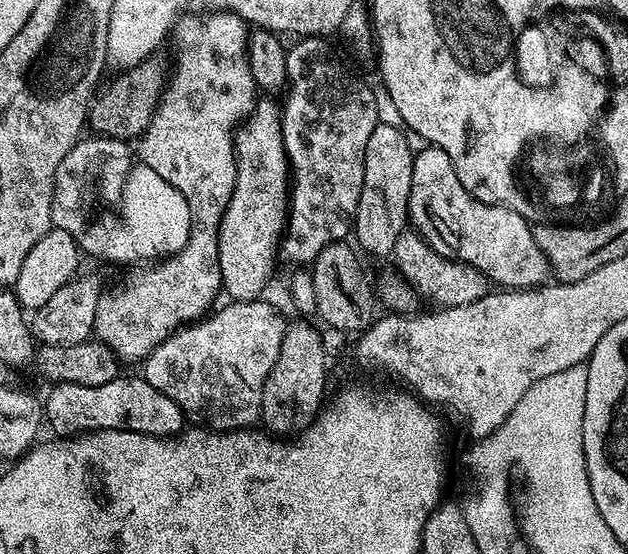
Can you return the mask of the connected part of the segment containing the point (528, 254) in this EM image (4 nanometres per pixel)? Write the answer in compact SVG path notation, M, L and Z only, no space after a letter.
M428 145L413 159L408 220L411 228L445 259L472 265L504 291L538 289L549 280L548 260L538 247L533 226L507 205L487 205L470 195L450 163L450 155Z

